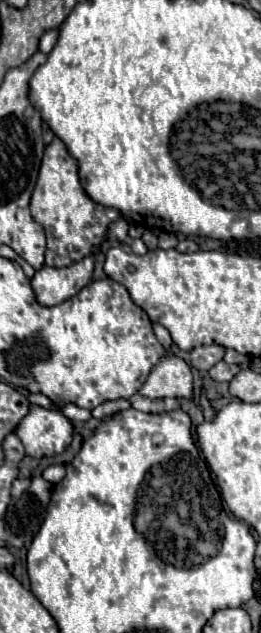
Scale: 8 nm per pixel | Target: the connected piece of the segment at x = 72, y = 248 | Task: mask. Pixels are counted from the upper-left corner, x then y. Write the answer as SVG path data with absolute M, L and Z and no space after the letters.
M55 137L45 149L39 179L31 197L31 213L33 219L37 219L45 227L47 235L45 265L51 267L67 267L87 255L95 255L107 241L109 225L121 217L117 209L103 207L85 193L79 179L77 161L69 155L65 143L59 137Z

